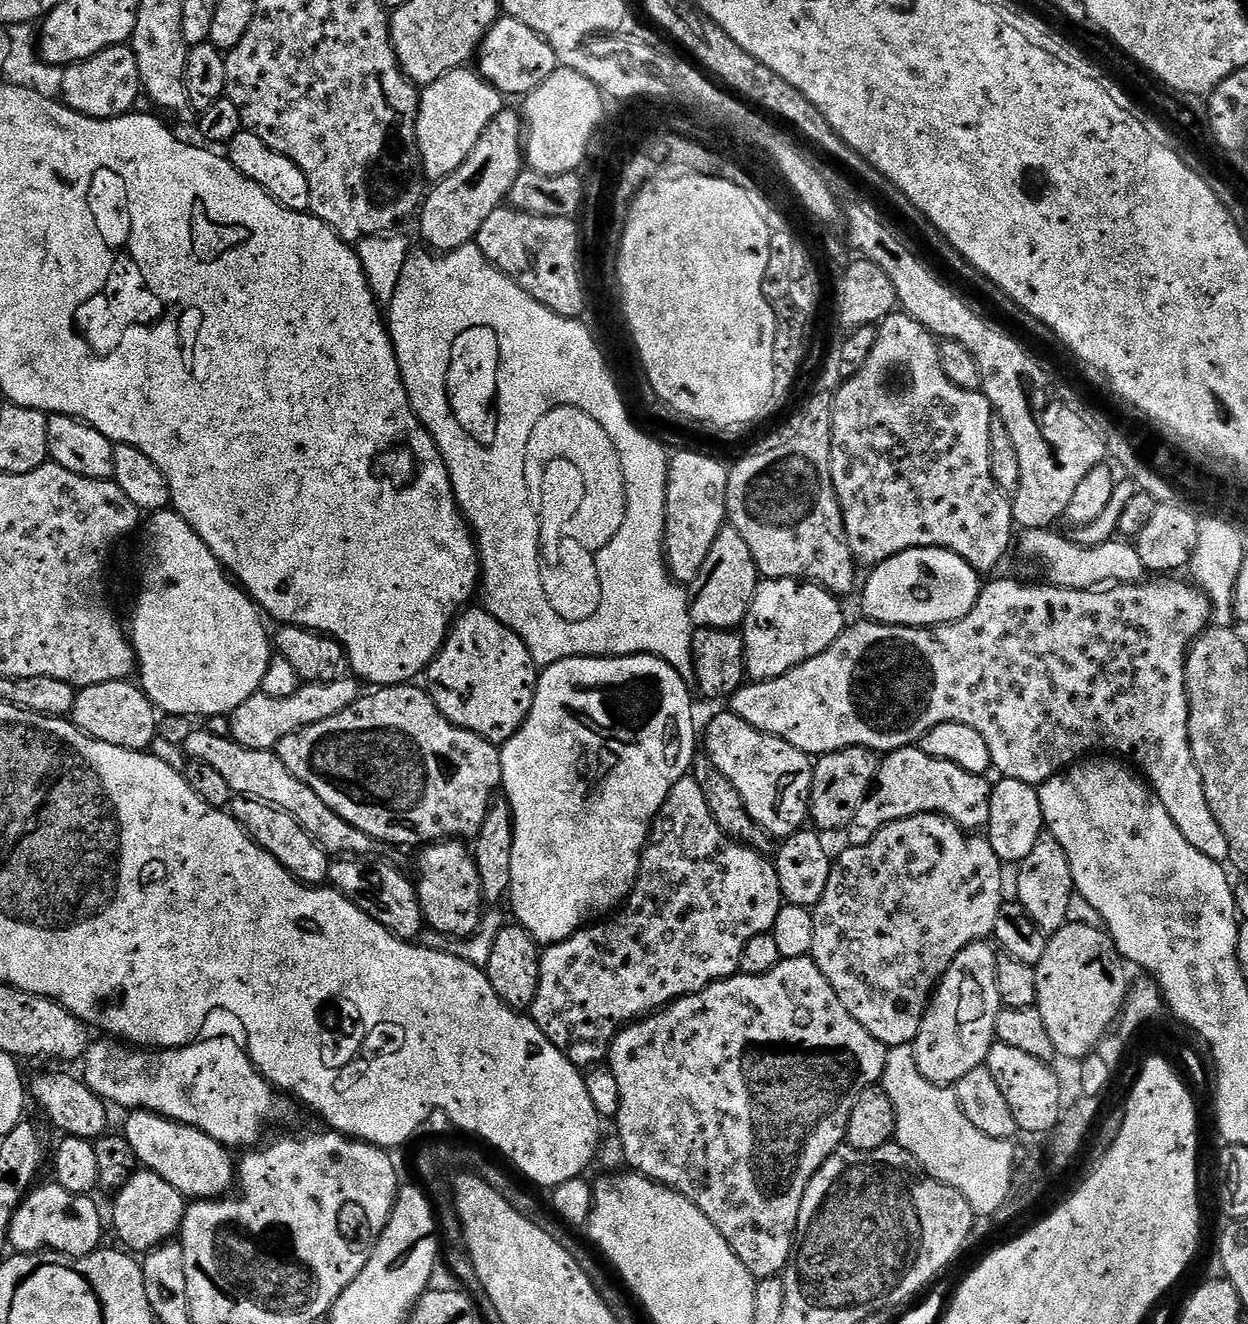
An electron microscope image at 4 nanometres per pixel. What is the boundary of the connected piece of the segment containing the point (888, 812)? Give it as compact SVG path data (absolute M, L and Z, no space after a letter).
M909 746L906 748L897 748L894 752L889 752L881 759L880 773L876 776L876 782L868 797L862 802L862 806L858 806L856 812L851 813L849 822L846 824L846 832L848 828L848 841L847 843L853 848L862 846L866 842L870 842L878 834L878 830L882 830L890 822L898 822L902 818L910 818L911 816L921 816L927 812L933 812L936 816L945 816L947 820L952 820L959 828L964 829L965 833L972 834L977 830L984 830L988 827L988 819L990 818L990 798L992 797L992 784L987 781L984 776L978 774L970 774L966 770L962 770L962 766L954 766L954 762L946 762L942 758L930 758L930 754L923 752L919 746Z

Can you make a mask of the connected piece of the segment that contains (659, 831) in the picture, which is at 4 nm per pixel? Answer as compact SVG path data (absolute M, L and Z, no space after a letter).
M691 775L683 776L670 790L662 810L652 822L652 830L648 833L648 845L644 847L644 852L640 856L640 873L636 879L636 885L632 887L632 893L628 896L626 903L619 909L620 917L610 921L609 924L596 922L591 926L585 926L579 932L574 933L570 939L563 940L560 944L549 945L541 951L538 990L530 1009L532 1021L540 1027L542 1034L546 1034L546 1038L550 1038L550 1042L554 1042L554 1046L558 1046L558 1050L562 1050L564 1057L577 1068L584 1070L589 1066L599 1065L601 1062L607 1061L614 1038L629 1024L667 1008L668 1005L675 1003L676 1000L681 1000L684 996L693 996L694 993L700 992L714 982L737 975L740 959L746 946L754 938L771 933L781 907L782 897L775 863L765 853L735 844L720 829L718 822L714 822L714 814L710 814L710 806L706 806L706 798L702 794L702 789L698 787L696 779Z

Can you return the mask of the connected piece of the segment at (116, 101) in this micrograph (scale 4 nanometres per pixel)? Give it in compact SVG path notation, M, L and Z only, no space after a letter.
M122 44L102 50L89 60L69 64L63 72L64 77L60 80L61 94L59 93L63 103L78 114L95 120L109 120L115 116L129 115L137 107L136 99L141 99L142 96L138 62L131 47Z

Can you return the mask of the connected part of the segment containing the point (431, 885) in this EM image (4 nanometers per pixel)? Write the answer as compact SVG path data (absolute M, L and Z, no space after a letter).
M442 840L427 845L421 852L420 880L415 885L425 925L444 936L474 935L480 928L486 897L473 849L459 840Z

